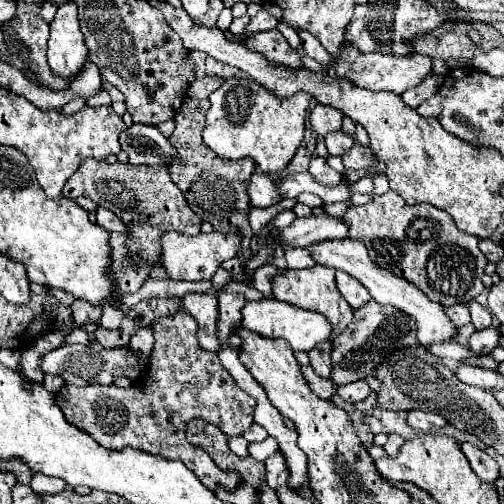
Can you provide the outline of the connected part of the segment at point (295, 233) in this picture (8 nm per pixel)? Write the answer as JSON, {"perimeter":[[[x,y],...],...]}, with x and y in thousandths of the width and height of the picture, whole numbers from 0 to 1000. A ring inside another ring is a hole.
{"perimeter":[[[647,421],[639,425],[615,425],[607,433],[587,433],[579,448],[563,452],[556,460],[556,472],[579,476],[579,488],[607,492],[615,484],[639,480],[639,476],[663,476],[663,472],[690,472],[690,448],[679,440],[679,433],[655,429]]]}

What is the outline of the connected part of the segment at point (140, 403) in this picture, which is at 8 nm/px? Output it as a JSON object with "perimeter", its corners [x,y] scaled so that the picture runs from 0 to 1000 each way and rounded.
{"perimeter":[[[357,619],[353,627],[321,631],[306,639],[302,651],[310,671],[302,726],[310,730],[298,730],[294,746],[282,750],[282,766],[262,762],[262,770],[246,774],[230,766],[151,770],[127,762],[111,782],[111,802],[123,810],[135,837],[175,857],[206,889],[242,893],[246,885],[262,885],[337,913],[357,913],[417,972],[425,972],[429,960],[456,972],[468,968],[476,956],[468,940],[437,933],[401,889],[373,881],[365,849],[373,833],[401,829],[437,849],[452,869],[480,865],[500,841],[508,794],[468,766],[468,754],[437,726],[429,702],[413,702],[393,683],[389,639],[377,623]]]}

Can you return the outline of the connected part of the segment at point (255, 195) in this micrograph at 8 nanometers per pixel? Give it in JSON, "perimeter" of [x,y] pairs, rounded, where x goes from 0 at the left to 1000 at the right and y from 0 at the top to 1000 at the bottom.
{"perimeter":[[[500,345],[496,349],[496,365],[492,365],[492,389],[496,389],[496,405],[508,413],[532,413],[544,401],[556,401],[556,381],[544,365],[544,357],[532,345]]]}

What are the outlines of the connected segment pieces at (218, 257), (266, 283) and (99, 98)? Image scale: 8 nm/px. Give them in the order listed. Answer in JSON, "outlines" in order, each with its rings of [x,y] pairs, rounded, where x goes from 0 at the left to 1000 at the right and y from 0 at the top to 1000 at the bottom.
{"outlines":[[[[476,456],[456,460],[417,460],[417,464],[389,464],[369,468],[353,460],[325,464],[321,472],[321,528],[329,532],[329,544],[345,556],[417,556],[429,540],[429,532],[464,512],[480,492],[480,464]]],[[[528,524],[528,528],[516,528],[504,544],[500,544],[500,567],[520,579],[528,591],[536,587],[536,552],[548,544],[548,532]]],[[[202,175],[190,188],[173,198],[171,208],[192,214],[206,208],[220,208],[220,204],[222,200],[216,185],[208,175]]]]}

